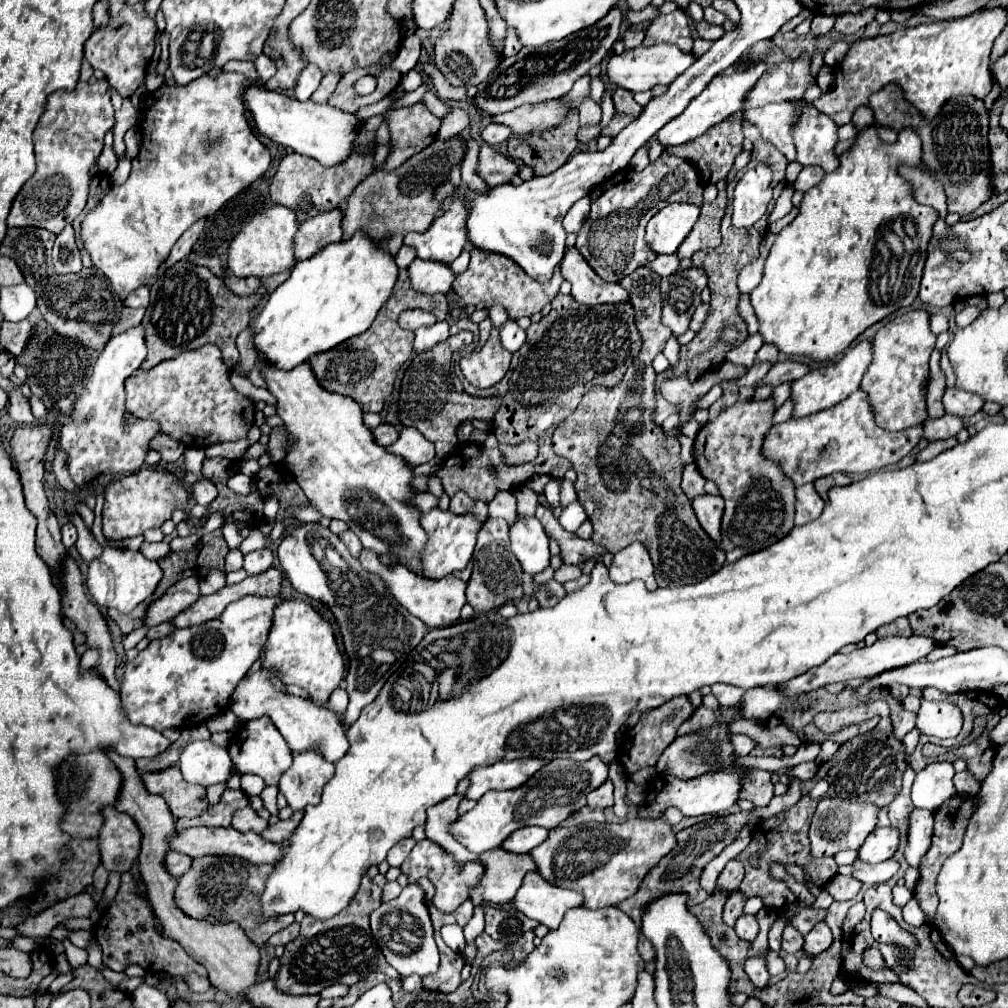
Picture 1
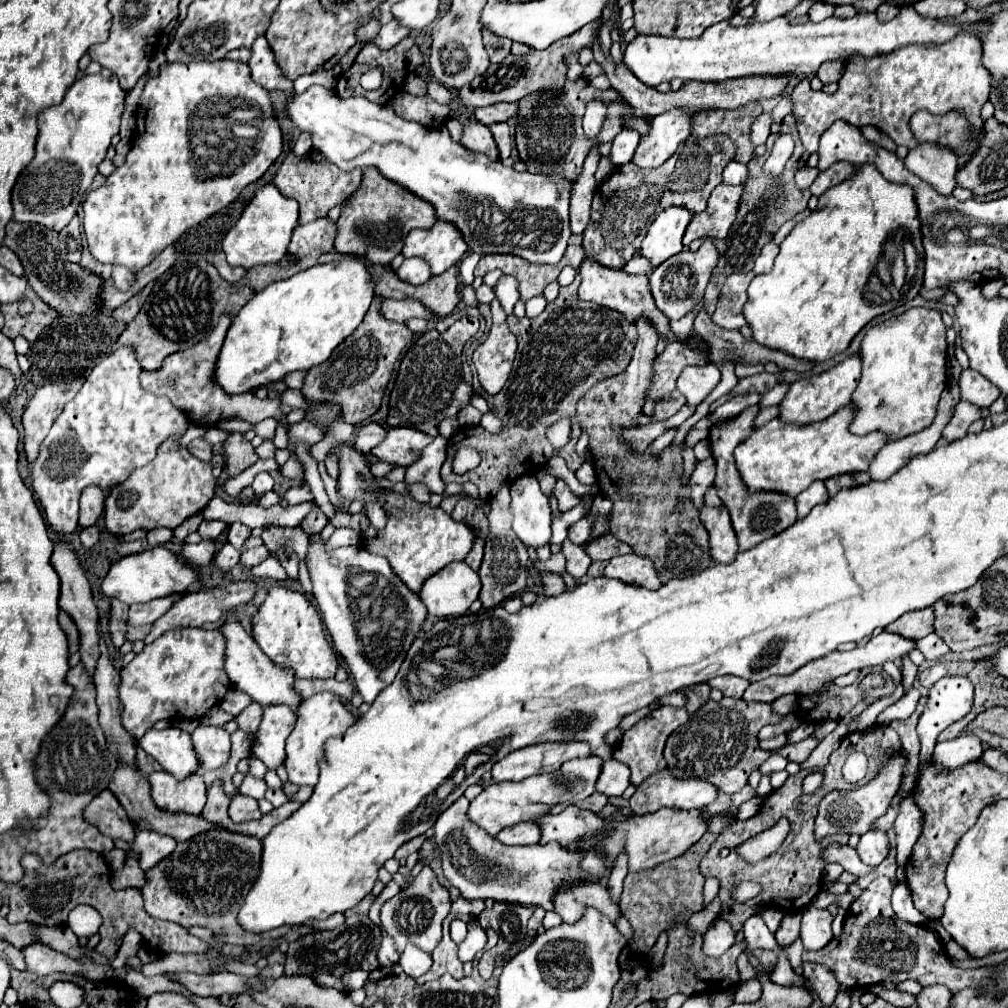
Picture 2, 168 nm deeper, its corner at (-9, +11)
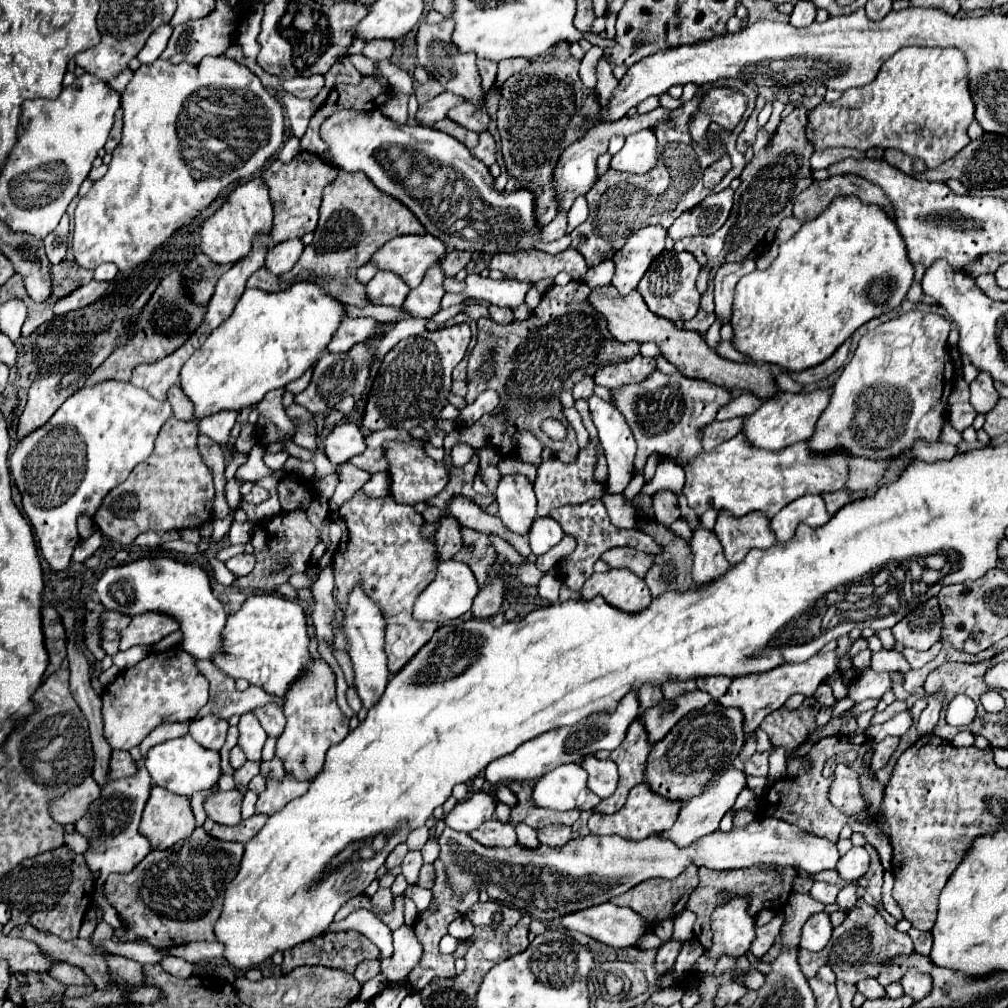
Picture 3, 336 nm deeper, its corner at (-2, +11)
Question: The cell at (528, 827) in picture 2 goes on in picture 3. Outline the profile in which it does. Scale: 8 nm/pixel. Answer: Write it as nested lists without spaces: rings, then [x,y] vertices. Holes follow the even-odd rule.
[[[496,819],[486,821],[480,825],[476,831],[470,833],[478,843],[488,845],[488,847],[510,847],[516,845],[516,831],[510,823],[500,823]]]

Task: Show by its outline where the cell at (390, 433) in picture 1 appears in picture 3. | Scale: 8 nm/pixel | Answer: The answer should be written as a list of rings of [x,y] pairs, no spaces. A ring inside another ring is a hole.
[[[340,423],[334,431],[324,439],[326,455],[332,463],[346,463],[348,459],[364,453],[366,439],[358,425],[354,423]]]

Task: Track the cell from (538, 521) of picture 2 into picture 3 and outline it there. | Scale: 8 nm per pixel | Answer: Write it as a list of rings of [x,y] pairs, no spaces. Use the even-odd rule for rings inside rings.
[[[520,473],[504,475],[496,489],[496,497],[500,505],[498,517],[502,523],[516,535],[528,535],[538,509],[532,483]]]

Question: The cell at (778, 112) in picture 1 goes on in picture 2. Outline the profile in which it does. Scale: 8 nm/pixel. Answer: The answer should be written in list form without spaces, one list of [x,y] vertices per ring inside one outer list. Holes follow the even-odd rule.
[[[959,33],[953,41],[943,45],[907,45],[899,47],[891,55],[851,59],[835,95],[813,91],[809,87],[809,79],[805,79],[793,89],[791,99],[801,141],[809,153],[819,149],[819,137],[839,119],[857,129],[873,125],[887,133],[897,145],[915,149],[919,141],[909,129],[909,119],[919,109],[935,115],[959,111],[971,125],[971,139],[977,139],[983,129],[979,115],[981,107],[989,99],[989,89],[989,71],[981,67],[981,41],[969,37],[967,33]]]

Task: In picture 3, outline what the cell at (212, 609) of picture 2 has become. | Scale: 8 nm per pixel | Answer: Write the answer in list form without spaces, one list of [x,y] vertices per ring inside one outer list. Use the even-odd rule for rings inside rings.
[[[142,613],[132,617],[132,623],[120,631],[120,649],[124,651],[132,645],[154,645],[178,627],[178,621],[174,617],[166,617],[164,613]]]

